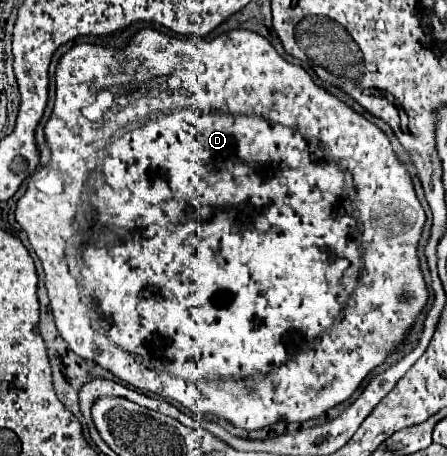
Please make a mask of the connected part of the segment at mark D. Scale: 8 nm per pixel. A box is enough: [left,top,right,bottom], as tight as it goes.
[16,28,430,430]

